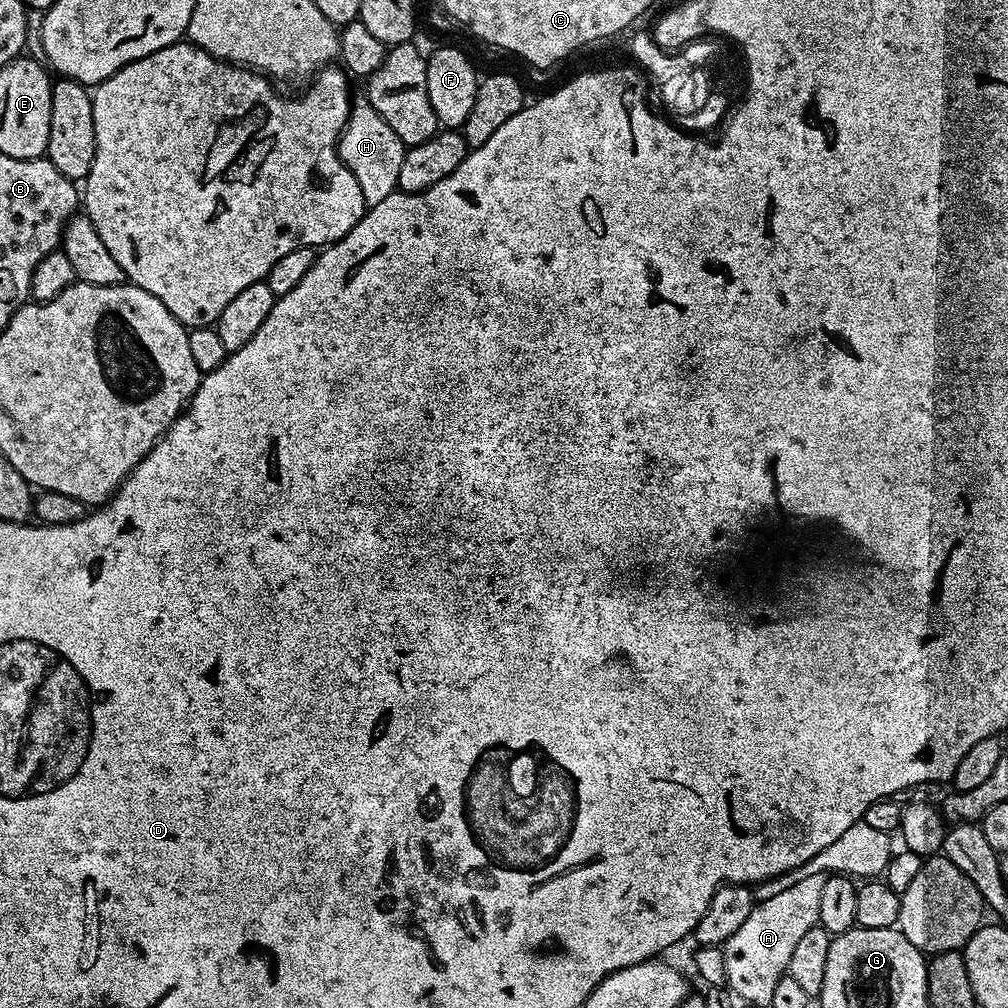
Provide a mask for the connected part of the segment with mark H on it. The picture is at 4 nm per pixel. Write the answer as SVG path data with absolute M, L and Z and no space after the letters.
M360 98L353 103L352 113L348 115L348 124L340 135L340 157L346 167L360 180L362 198L365 205L371 206L382 202L391 192L397 191L398 170L402 166L402 156L406 146L400 142L398 134L390 130L382 114L374 110L367 98Z

